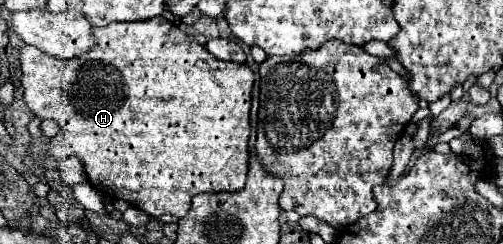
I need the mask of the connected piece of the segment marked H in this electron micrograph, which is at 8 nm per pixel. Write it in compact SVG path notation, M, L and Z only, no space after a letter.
M164 17L146 19L142 23L110 23L100 29L92 29L94 37L98 39L98 47L94 51L88 51L80 59L54 59L46 53L42 53L36 47L24 47L20 53L22 63L22 85L24 85L24 99L30 107L30 111L40 119L54 119L60 125L60 131L56 137L48 141L46 157L60 161L66 157L78 157L84 165L84 173L90 181L90 185L114 199L128 201L132 207L142 209L150 217L160 217L164 213L184 217L190 209L192 197L198 193L218 193L218 191L238 191L246 183L248 173L248 135L250 135L250 99L252 99L252 83L254 73L248 65L238 63L226 63L214 59L206 47L202 47L194 37L182 33L174 23L166 21Z

